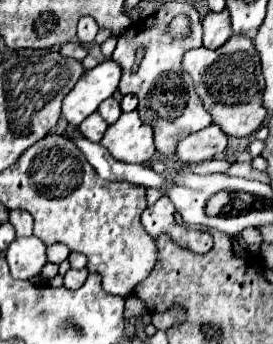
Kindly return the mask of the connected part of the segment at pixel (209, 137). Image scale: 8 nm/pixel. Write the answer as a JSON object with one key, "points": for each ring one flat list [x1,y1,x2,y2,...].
{"points":[[209,124,201,132,193,132,185,140,181,140,177,144,175,154,181,162,193,164,211,160,213,156,221,154,225,146,227,146,227,134,217,124]]}

